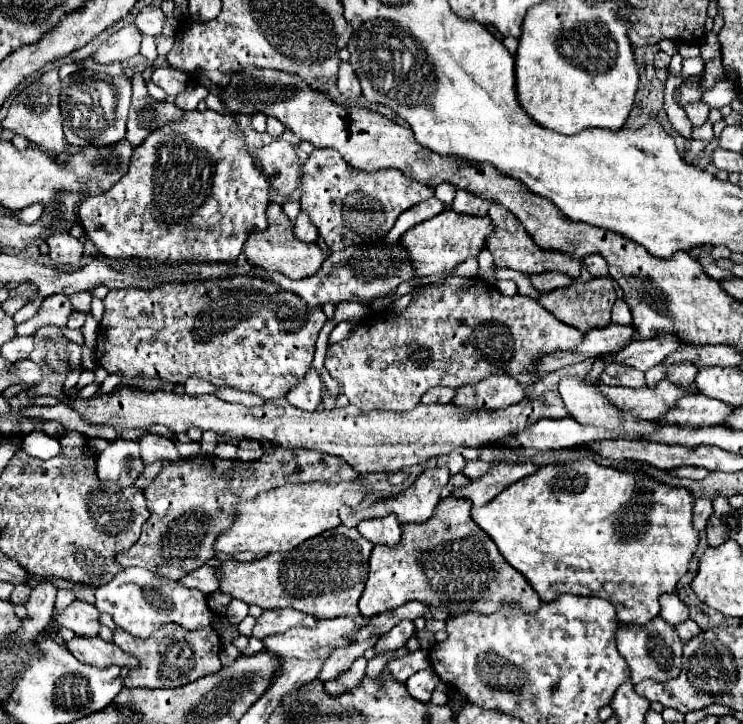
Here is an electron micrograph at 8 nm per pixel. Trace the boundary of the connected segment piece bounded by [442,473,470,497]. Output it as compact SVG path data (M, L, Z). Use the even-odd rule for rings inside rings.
M456 473L456 475L452 475L450 477L450 481L446 483L446 487L442 489L442 497L446 497L446 495L450 495L456 487L462 487L462 485L466 485L466 483L470 483L470 479L468 477L464 477L462 473Z

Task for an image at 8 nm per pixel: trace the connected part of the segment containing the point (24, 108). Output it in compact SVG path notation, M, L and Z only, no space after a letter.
M50 69L14 97L6 119L2 121L2 127L12 129L18 135L24 135L28 141L42 147L46 153L56 153L56 155L64 153L68 151L70 145L66 143L62 133L62 115L58 101L60 101L60 77L58 69Z

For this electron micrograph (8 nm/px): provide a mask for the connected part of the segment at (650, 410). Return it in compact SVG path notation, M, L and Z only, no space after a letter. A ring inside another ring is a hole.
M662 379L654 389L642 387L642 389L630 389L630 387L606 387L602 385L602 391L608 393L610 401L618 405L620 409L634 411L638 417L648 421L658 421L662 415L666 415L678 399L700 393L696 385L690 387L678 387L666 379Z

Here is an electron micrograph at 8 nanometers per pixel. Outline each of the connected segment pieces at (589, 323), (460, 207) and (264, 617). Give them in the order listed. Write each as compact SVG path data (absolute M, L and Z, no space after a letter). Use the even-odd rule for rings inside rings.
M598 277L588 283L574 281L568 287L554 289L548 293L542 293L538 303L550 311L556 319L560 319L566 325L572 325L580 331L592 329L592 327L606 327L610 323L610 309L616 301L616 289L614 289L614 279L612 277Z
M458 189L456 191L456 197L454 197L454 203L452 203L452 209L458 211L458 213L470 213L470 215L486 215L488 209L490 209L492 201L488 199L482 199L470 191L462 191Z
M266 609L256 619L252 635L256 639L262 639L268 633L284 633L292 627L314 627L316 621L318 619L314 615L296 609Z

